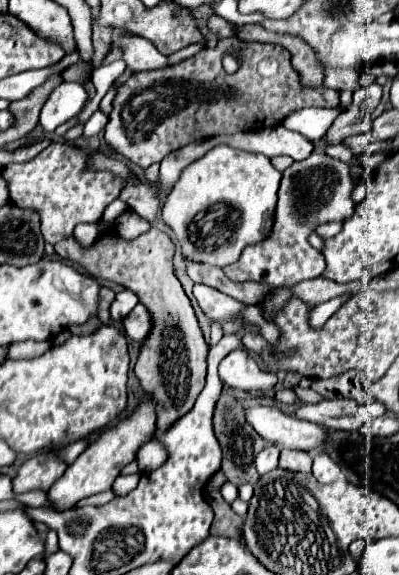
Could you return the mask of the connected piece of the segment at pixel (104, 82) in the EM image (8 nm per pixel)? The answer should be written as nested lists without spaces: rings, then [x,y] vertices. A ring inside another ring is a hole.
[[[117,60],[108,65],[103,65],[92,72],[92,82],[96,89],[96,95],[86,107],[84,112],[81,112],[78,117],[78,124],[84,124],[91,115],[99,109],[102,98],[107,93],[109,86],[124,72],[126,64],[123,60]]]

